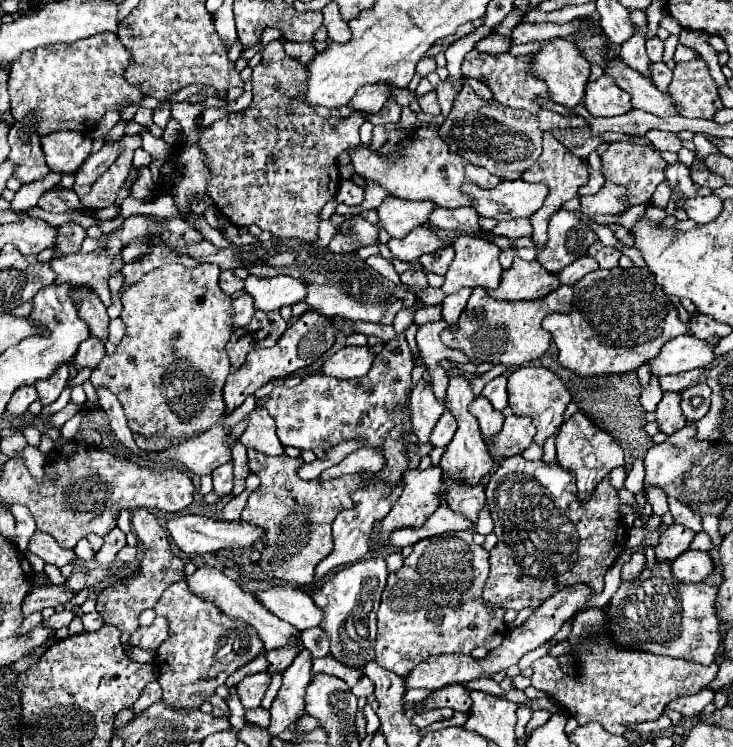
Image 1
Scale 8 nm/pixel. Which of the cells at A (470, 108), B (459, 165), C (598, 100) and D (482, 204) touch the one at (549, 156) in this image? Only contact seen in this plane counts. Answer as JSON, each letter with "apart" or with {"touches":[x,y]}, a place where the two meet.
{"A":{"touches":[538,156]},"B":"apart","C":"apart","D":{"touches":[546,195]}}

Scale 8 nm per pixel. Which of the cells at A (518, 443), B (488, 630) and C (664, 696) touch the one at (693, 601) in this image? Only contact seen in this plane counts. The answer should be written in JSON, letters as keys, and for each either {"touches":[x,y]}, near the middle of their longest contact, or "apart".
{"A":"apart","B":"apart","C":{"touches":[647,650]}}

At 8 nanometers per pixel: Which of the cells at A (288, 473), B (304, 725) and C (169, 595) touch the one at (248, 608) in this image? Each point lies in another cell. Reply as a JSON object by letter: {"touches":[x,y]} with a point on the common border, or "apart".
{"A":"apart","B":"apart","C":{"touches":[224,613]}}

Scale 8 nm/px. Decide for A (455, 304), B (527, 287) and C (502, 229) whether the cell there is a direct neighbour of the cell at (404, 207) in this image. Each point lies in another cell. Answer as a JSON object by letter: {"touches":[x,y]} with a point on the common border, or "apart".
{"A":"apart","B":"apart","C":"apart"}

